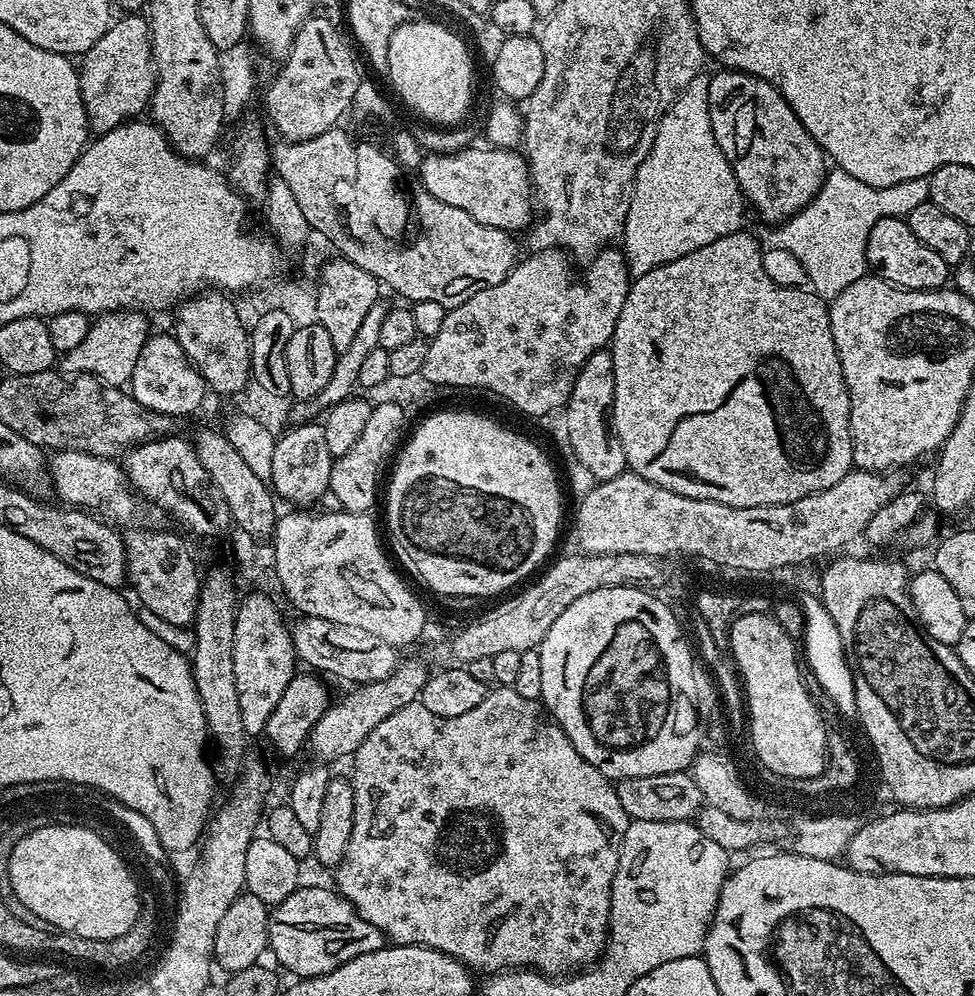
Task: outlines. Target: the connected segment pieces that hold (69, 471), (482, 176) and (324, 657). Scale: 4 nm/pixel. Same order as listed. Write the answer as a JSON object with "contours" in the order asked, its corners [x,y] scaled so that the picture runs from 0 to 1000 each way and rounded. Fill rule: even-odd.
{"contours":[[[[58,453],[52,459],[51,474],[52,470],[53,486],[67,507],[99,515],[112,514],[119,522],[131,522],[138,516],[141,495],[133,489],[126,469],[118,461],[92,455]]],[[[481,147],[462,155],[436,156],[429,170],[430,188],[457,203],[457,207],[478,211],[478,215],[494,223],[494,227],[507,227],[522,235],[536,234],[548,221],[546,176],[542,173],[541,160],[524,149],[488,148]]],[[[309,617],[307,621],[305,627],[298,628],[298,632],[304,661],[309,668],[317,667],[320,670],[317,672],[333,680],[346,679],[349,683],[358,683],[358,688],[361,689],[388,685],[390,682],[400,680],[401,675],[405,673],[408,659],[406,659],[407,652],[403,648],[373,645],[377,647],[371,648],[370,651],[360,651],[357,647],[348,647],[351,635],[343,624],[314,617]]]]}

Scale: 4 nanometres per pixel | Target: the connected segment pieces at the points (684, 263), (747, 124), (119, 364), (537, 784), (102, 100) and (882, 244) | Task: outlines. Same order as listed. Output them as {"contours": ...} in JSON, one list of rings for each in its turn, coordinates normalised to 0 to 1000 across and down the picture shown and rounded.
{"contours":[[[[767,231],[736,239],[736,243],[728,243],[728,247],[720,247],[699,259],[691,259],[691,263],[683,263],[683,267],[675,267],[651,278],[642,295],[638,315],[634,315],[626,352],[630,363],[628,433],[634,444],[638,444],[644,470],[683,492],[691,492],[691,496],[741,504],[754,510],[783,510],[785,506],[818,504],[818,500],[855,488],[855,484],[875,473],[872,396],[851,331],[849,305],[832,291],[824,293],[821,289],[803,289],[795,285],[784,266],[779,245]]],[[[738,70],[726,81],[726,101],[728,102],[728,127],[732,127],[732,139],[736,147],[751,162],[751,170],[764,202],[775,208],[775,213],[788,227],[803,225],[815,213],[822,213],[839,195],[845,186],[847,158],[845,152],[831,139],[827,127],[810,110],[806,98],[790,82],[764,72]]],[[[143,311],[109,313],[99,316],[91,324],[88,343],[76,347],[76,351],[65,354],[59,365],[61,372],[66,376],[73,376],[72,373],[89,376],[110,387],[130,387],[137,376],[142,355],[146,355],[146,347],[154,336],[152,321],[153,318]]],[[[509,689],[502,694],[498,701],[494,701],[494,705],[490,705],[490,709],[486,713],[481,713],[478,717],[470,717],[470,721],[457,721],[456,723],[449,721],[445,717],[441,717],[441,713],[437,713],[437,709],[426,705],[404,714],[398,721],[390,725],[384,733],[379,734],[378,739],[367,749],[363,758],[363,764],[365,764],[365,776],[359,779],[363,801],[362,836],[359,837],[358,847],[354,851],[354,857],[350,861],[349,867],[343,871],[346,888],[344,888],[344,891],[350,900],[353,900],[361,907],[365,917],[371,922],[375,922],[375,926],[388,930],[388,934],[393,936],[402,948],[428,948],[429,950],[437,950],[450,956],[456,956],[468,964],[473,964],[481,974],[487,974],[489,977],[492,975],[492,978],[504,978],[516,976],[518,973],[532,974],[535,972],[544,972],[559,978],[583,978],[588,974],[602,973],[619,959],[619,954],[624,950],[628,887],[630,886],[630,878],[634,873],[636,850],[640,844],[640,838],[646,824],[642,813],[638,813],[638,805],[634,805],[634,797],[632,796],[629,784],[618,779],[609,769],[605,769],[605,765],[601,765],[601,761],[597,761],[597,757],[593,757],[593,753],[589,753],[589,749],[582,737],[574,732],[573,727],[564,721],[563,716],[551,704],[544,701],[535,701],[535,697],[531,697],[529,692],[524,689]]],[[[127,14],[122,17],[101,42],[86,53],[80,64],[82,73],[82,89],[84,102],[88,106],[90,128],[95,134],[112,133],[122,124],[130,124],[132,120],[143,117],[144,112],[156,102],[156,92],[160,88],[160,65],[156,63],[156,30],[147,15]]],[[[910,217],[896,223],[896,231],[892,231],[892,239],[888,243],[888,259],[891,270],[897,276],[904,277],[909,284],[918,285],[921,289],[953,293],[969,288],[974,281],[974,266],[966,263],[966,259],[962,259],[962,255],[958,255],[954,247],[942,243],[930,220],[922,217]]]]}

